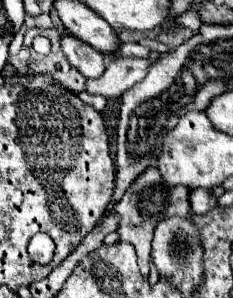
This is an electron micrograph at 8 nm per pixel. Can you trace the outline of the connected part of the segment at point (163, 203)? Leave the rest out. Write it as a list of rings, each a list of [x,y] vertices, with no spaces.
[[[150,167],[144,171],[144,175],[140,175],[134,181],[134,185],[120,199],[120,203],[116,203],[116,213],[122,215],[122,223],[118,227],[120,241],[128,241],[136,247],[138,265],[146,277],[150,271],[150,245],[152,245],[152,237],[154,237],[154,229],[156,229],[158,221],[162,221],[166,217],[174,217],[174,215],[188,217],[190,215],[188,195],[190,195],[190,189],[186,185],[174,185],[174,187],[164,185],[164,181],[160,179],[158,167]]]

